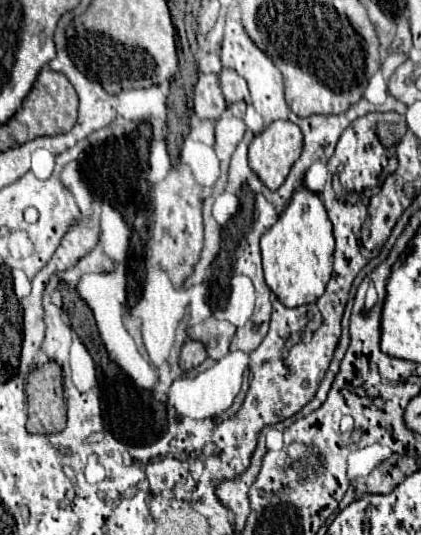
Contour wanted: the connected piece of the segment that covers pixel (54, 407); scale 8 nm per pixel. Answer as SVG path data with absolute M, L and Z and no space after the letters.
M47 361L27 375L27 407L29 433L53 433L65 427L65 397L61 367Z

